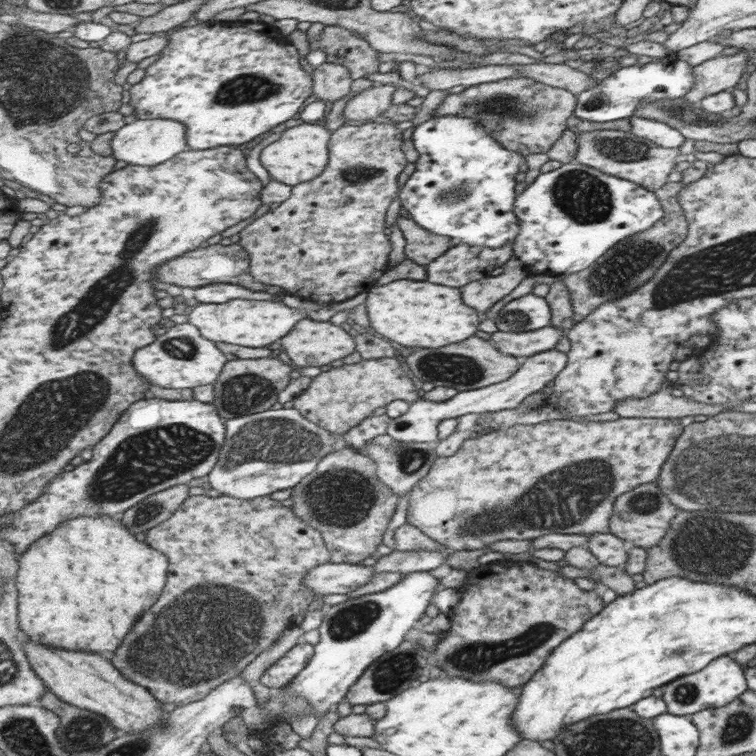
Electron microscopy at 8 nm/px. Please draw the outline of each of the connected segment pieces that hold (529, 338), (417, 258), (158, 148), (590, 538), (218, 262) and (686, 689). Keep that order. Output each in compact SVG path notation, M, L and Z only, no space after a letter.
M548 325L523 333L493 332L489 342L503 355L525 358L554 349L564 334L566 331Z
M399 214L394 224L399 227L403 240L405 240L403 254L419 266L425 266L435 258L441 257L441 254L452 246L449 238L427 232L411 218Z
M139 119L125 124L116 131L112 142L113 156L119 160L126 161L127 164L155 166L170 161L181 152L191 150L187 144L187 128L183 122L177 119Z
M609 532L587 535L587 542L583 546L598 560L599 565L603 566L622 567L629 557L628 544Z
M219 243L185 252L183 256L169 260L157 268L161 282L169 282L185 288L199 288L212 283L230 283L243 286L251 291L265 292L267 285L257 281L250 274L250 255L239 243L224 246Z
M724 655L715 658L705 669L668 682L663 686L661 698L666 703L667 713L690 716L705 709L729 705L731 701L737 700L747 690L745 681L743 680L743 670L737 666L737 662L730 656Z

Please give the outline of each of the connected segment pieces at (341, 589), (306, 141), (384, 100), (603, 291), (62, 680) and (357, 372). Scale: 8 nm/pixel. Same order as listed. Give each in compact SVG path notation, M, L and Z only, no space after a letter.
M329 563L315 566L307 574L305 584L312 594L319 596L330 594L344 594L364 586L371 580L375 569L358 563Z
M304 122L286 130L287 132L281 138L277 138L277 142L269 144L263 150L261 160L263 160L263 166L271 172L271 176L275 180L294 187L311 181L329 164L327 162L329 132L325 128L321 128L321 122L318 124Z
M374 84L368 89L364 89L361 93L349 98L344 106L342 117L349 120L357 120L358 122L368 121L371 117L381 115L385 110L392 106L391 92L395 92L392 84Z
M666 182L656 192L664 202L663 216L657 219L645 231L635 233L627 239L615 243L607 252L603 253L598 260L593 261L586 269L563 276L562 283L569 293L572 305L572 320L574 323L583 321L591 312L609 300L615 300L619 296L631 294L633 290L649 281L655 275L655 270L663 264L669 250L675 248L689 232L689 224L683 220L681 203L675 200L675 194L669 194L669 188L673 182Z
M28 636L23 641L23 650L32 669L53 693L70 705L101 713L120 734L145 731L153 725L159 725L167 713L161 710L163 702L159 702L147 687L128 679L111 660L99 653L53 648L35 643Z
M395 357L361 359L358 363L343 364L340 368L333 367L311 378L307 389L293 398L293 406L301 414L305 414L311 422L323 427L323 430L341 436L359 421L371 415L375 408L384 407L392 400L404 400L410 403L417 401L415 390Z

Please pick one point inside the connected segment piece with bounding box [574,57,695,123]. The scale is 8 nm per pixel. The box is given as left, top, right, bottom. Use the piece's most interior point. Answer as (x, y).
(615, 97)

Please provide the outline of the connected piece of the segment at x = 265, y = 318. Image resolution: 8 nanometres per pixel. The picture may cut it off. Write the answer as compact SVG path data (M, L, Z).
M236 298L223 304L199 303L193 307L188 322L195 324L212 342L227 342L249 348L261 348L285 338L297 322L307 319L307 308L291 308L279 302L265 302L265 300L249 300Z

